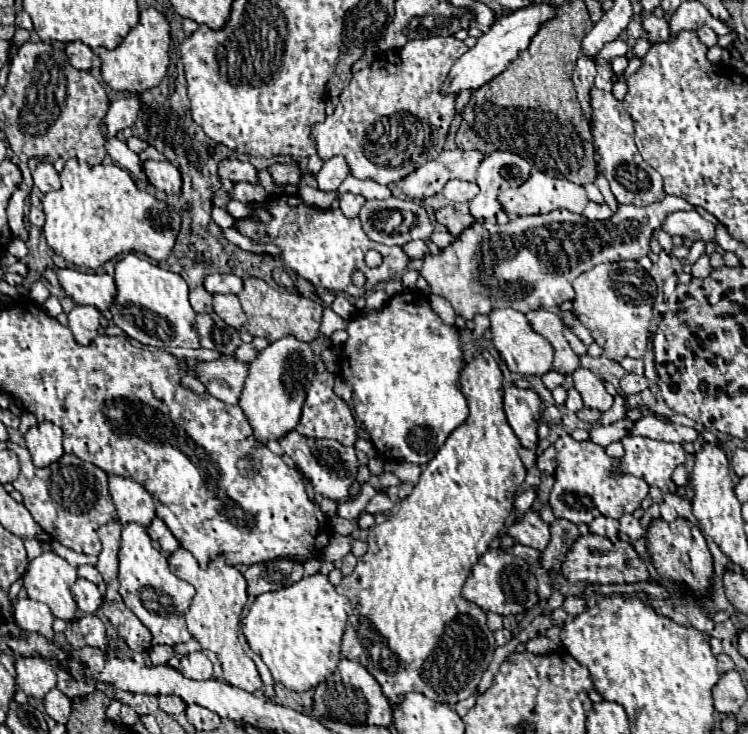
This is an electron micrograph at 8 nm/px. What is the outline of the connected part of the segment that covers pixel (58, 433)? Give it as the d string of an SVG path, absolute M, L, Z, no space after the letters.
M42 421L34 427L30 427L28 433L24 435L24 439L26 439L26 447L28 447L36 467L46 467L64 455L62 429L54 423Z

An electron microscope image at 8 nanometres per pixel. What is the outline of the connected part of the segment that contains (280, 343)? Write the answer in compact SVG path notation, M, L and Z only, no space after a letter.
M286 335L258 353L258 357L248 365L248 377L240 395L240 407L250 421L254 435L260 443L270 439L280 439L292 431L300 421L300 409L306 399L306 389L314 379L314 353L310 343Z

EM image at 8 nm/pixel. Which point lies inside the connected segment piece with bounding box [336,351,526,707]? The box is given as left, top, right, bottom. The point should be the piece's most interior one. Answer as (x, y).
(411, 628)

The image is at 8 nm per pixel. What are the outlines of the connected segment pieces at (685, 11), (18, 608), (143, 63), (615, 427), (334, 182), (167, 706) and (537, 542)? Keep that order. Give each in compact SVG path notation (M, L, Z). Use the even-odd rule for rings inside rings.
M684 1L678 11L670 17L670 37L674 39L682 31L696 31L701 25L707 25L717 35L731 32L726 22L714 18L700 1Z
M18 599L14 605L14 619L18 627L28 633L38 633L46 639L54 639L54 615L50 615L50 607L32 599Z
M148 7L140 11L140 23L126 35L126 39L116 49L110 51L98 47L94 53L102 59L102 79L106 81L106 85L110 85L116 91L144 93L164 79L166 69L170 65L168 49L170 49L170 23L158 9Z
M628 417L618 421L618 423L612 423L612 425L604 425L604 427L596 427L590 431L590 439L596 443L596 445L602 445L602 447L608 447L610 443L614 441L620 441L622 435L630 433L634 427L634 421L630 421Z
M332 157L330 161L326 161L320 169L320 173L316 175L318 181L318 189L320 191L336 191L340 187L340 183L348 177L350 169L346 165L346 161L342 157Z
M158 695L158 705L164 713L170 713L170 715L178 715L186 709L186 703L182 703L178 695Z
M530 507L528 513L524 513L522 519L514 519L508 527L506 533L516 539L520 545L528 545L534 549L546 549L550 541L550 527L540 519L538 511Z

